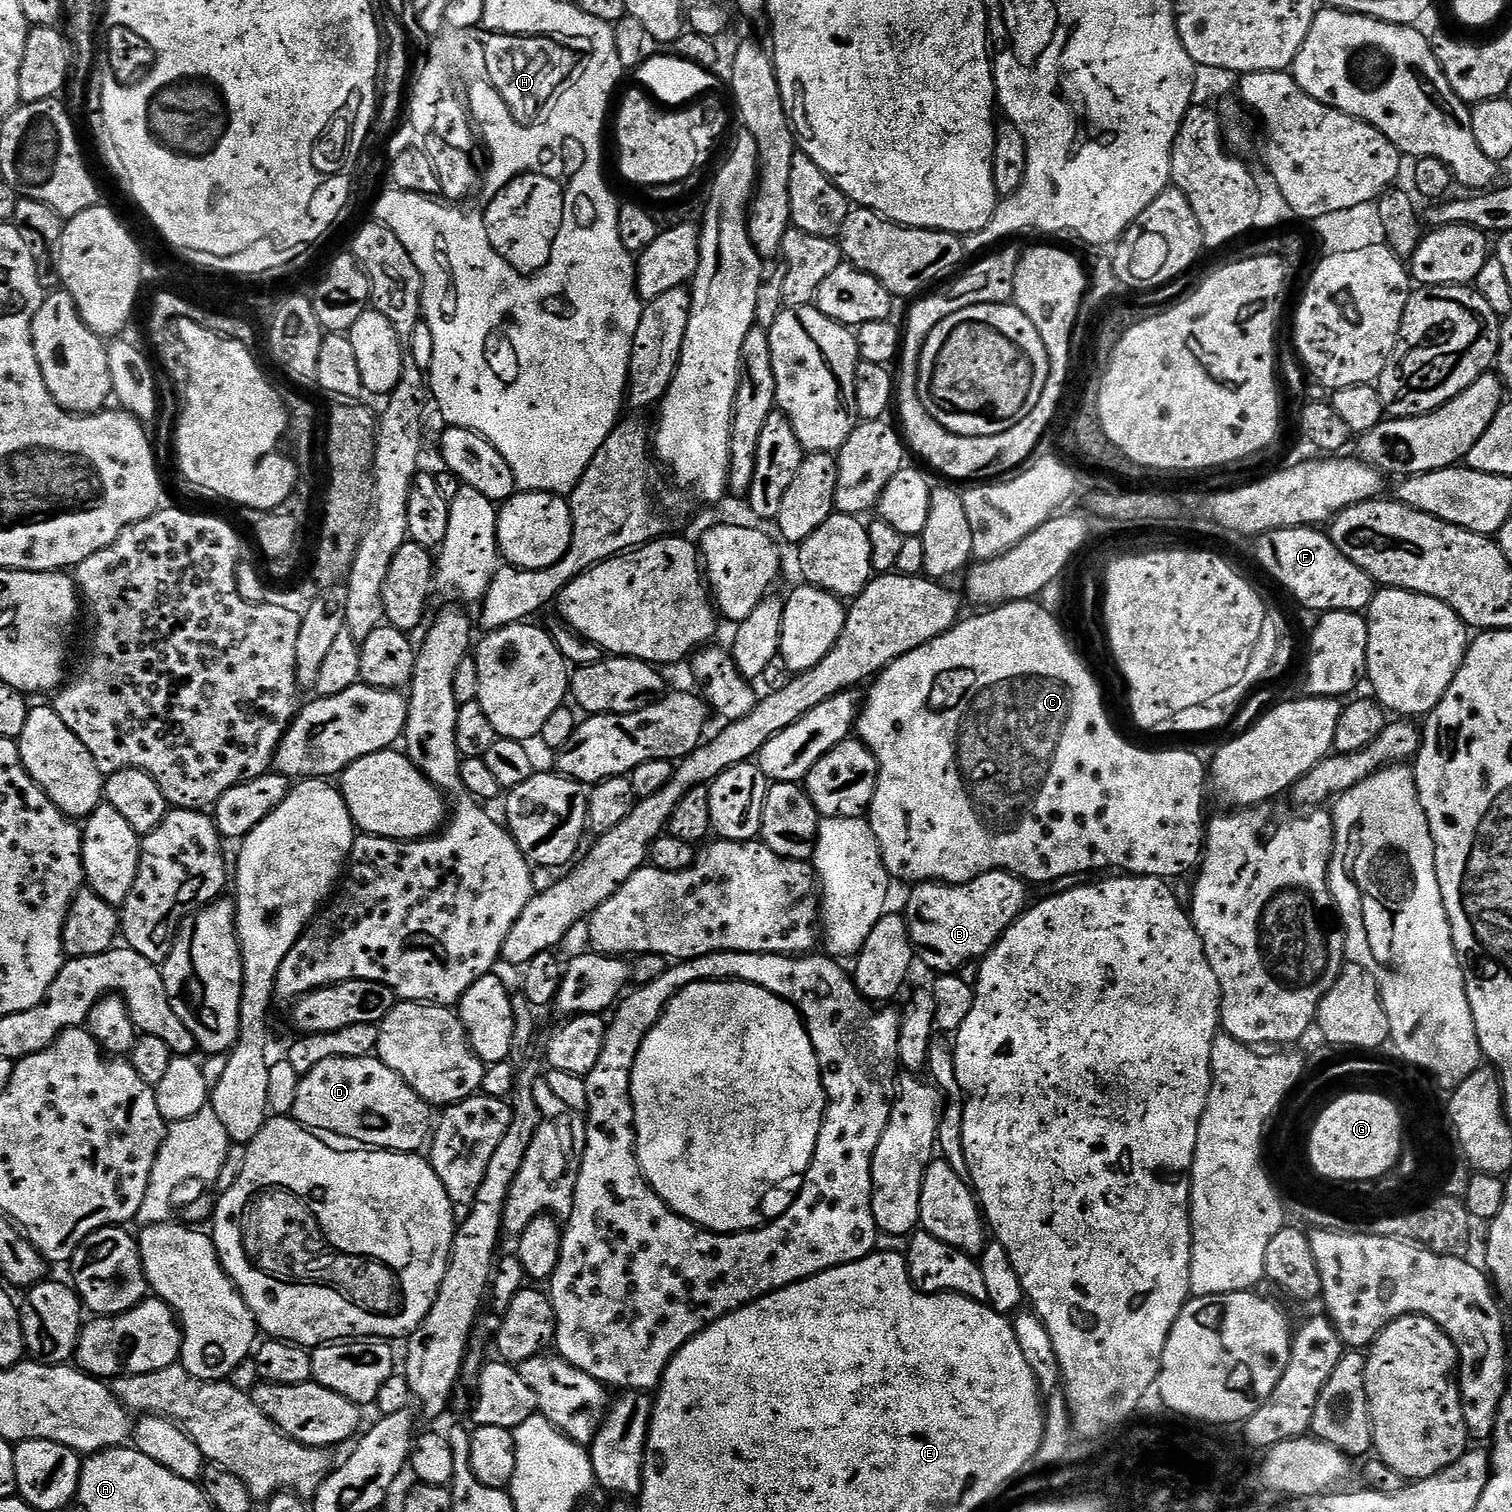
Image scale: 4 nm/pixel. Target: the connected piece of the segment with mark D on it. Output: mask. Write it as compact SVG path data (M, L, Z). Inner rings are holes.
M370 1055L318 1062L314 1070L300 1077L298 1098L294 1098L290 1116L309 1130L334 1132L372 1150L419 1153L429 1143L434 1128L432 1112L402 1077Z

